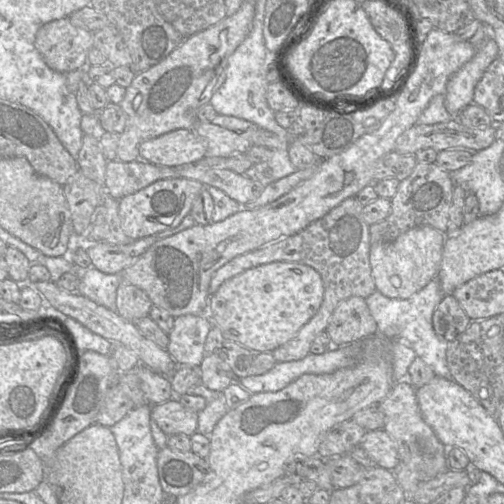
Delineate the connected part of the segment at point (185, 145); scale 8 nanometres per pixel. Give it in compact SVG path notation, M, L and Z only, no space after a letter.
M177 129L147 139L139 146L139 157L167 167L196 163L206 156L206 145L193 129Z

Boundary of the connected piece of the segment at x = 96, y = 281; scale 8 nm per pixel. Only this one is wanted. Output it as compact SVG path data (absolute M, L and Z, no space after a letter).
M91 266L80 279L78 292L99 305L117 311L116 294L120 282L120 274L106 274Z

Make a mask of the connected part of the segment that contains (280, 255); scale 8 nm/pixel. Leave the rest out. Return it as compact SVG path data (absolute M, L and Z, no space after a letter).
M349 197L295 235L236 256L213 274L209 295L213 295L224 281L263 264L285 261L302 263L315 269L324 284L324 297L319 310L291 340L272 352L277 362L303 359L310 353L314 339L327 329L330 317L340 302L353 296L366 299L376 290L369 261L369 225L362 216L362 210L363 205L355 197Z

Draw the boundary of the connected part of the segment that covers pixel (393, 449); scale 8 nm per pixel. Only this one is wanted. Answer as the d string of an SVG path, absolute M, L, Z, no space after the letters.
M384 429L366 431L359 446L378 467L394 471L400 463L396 443Z

